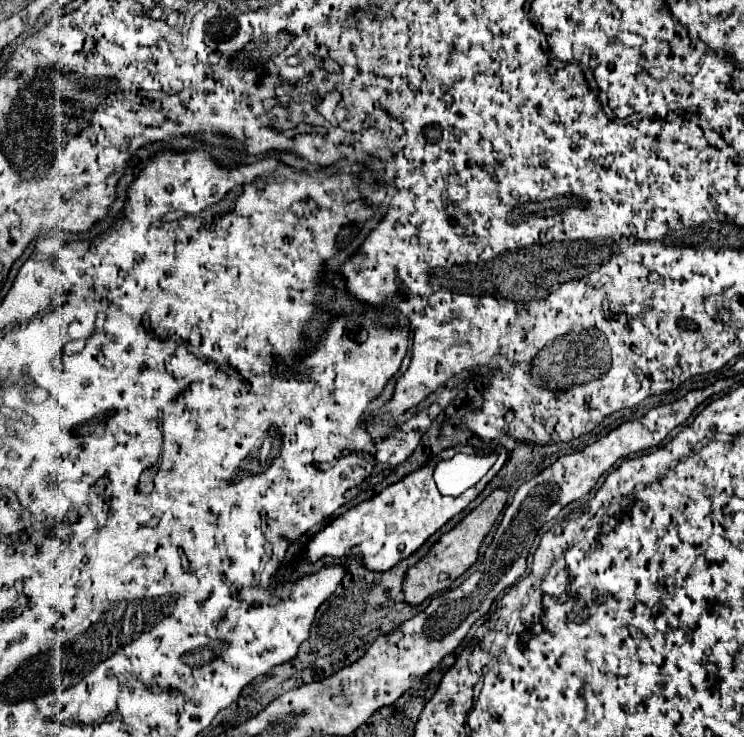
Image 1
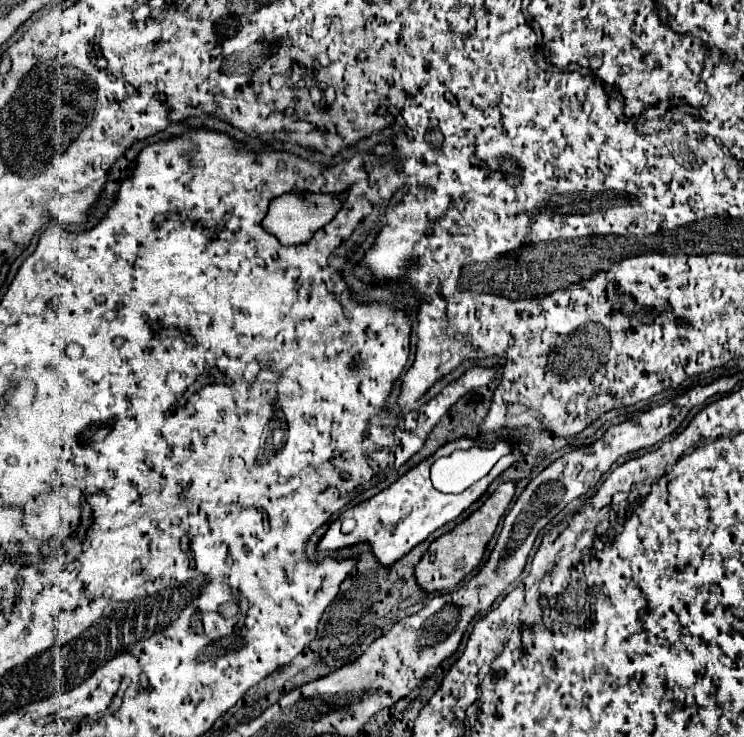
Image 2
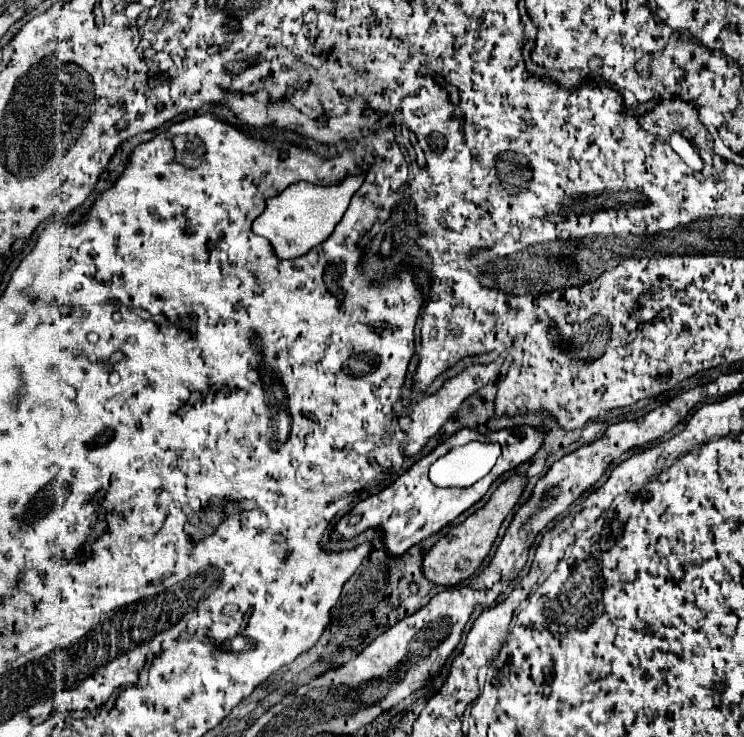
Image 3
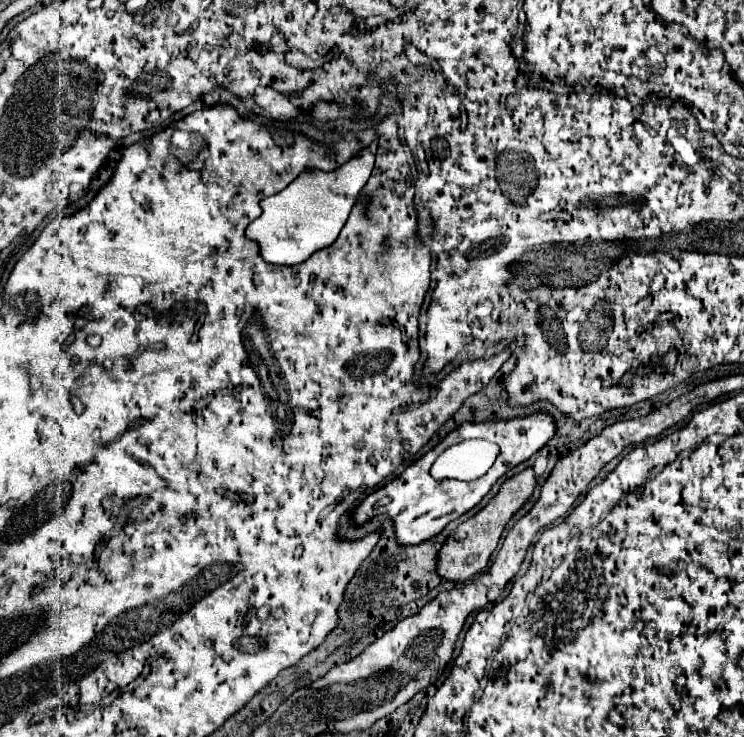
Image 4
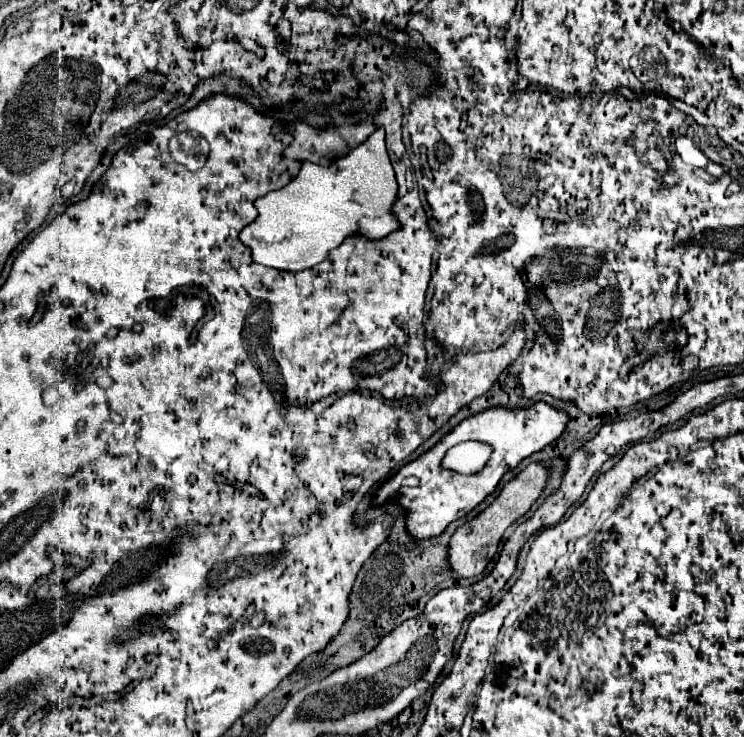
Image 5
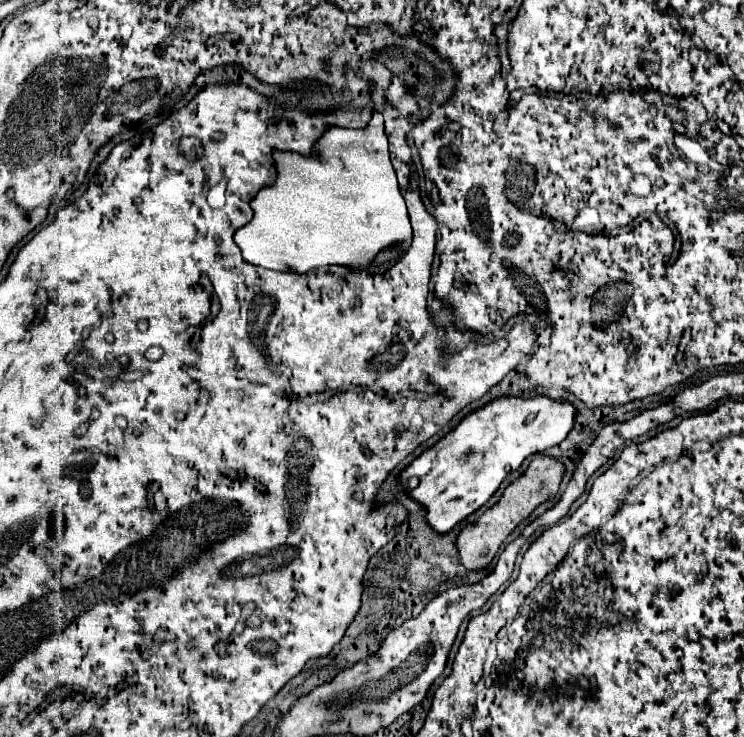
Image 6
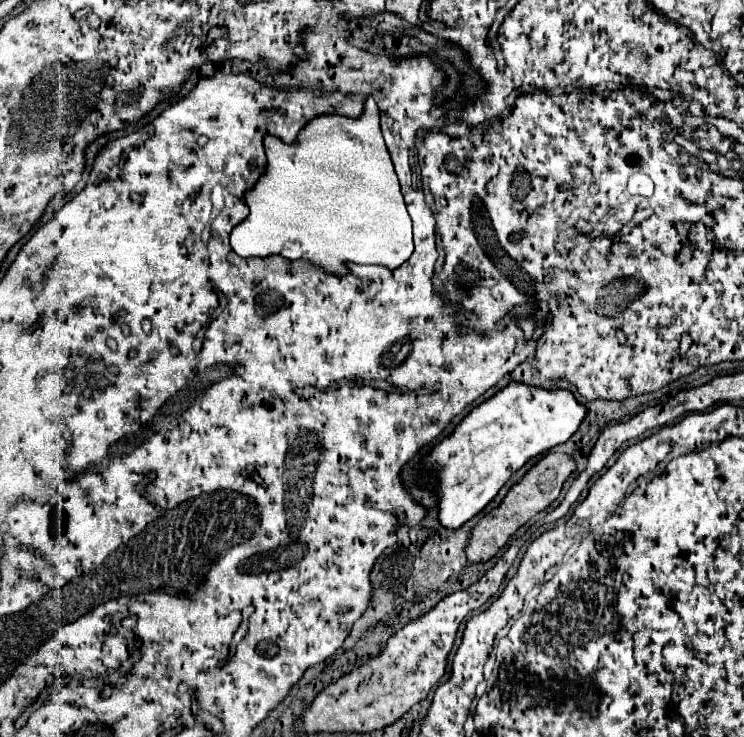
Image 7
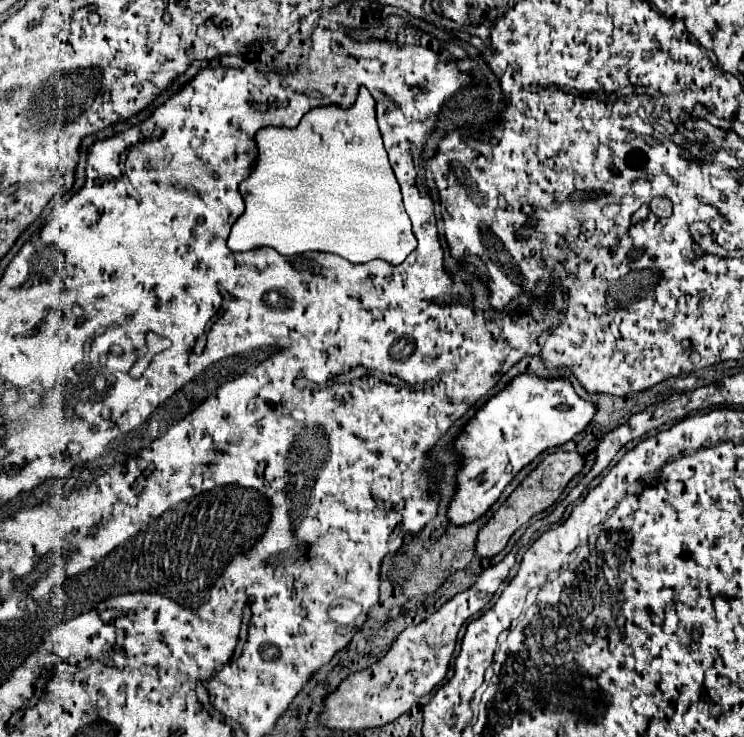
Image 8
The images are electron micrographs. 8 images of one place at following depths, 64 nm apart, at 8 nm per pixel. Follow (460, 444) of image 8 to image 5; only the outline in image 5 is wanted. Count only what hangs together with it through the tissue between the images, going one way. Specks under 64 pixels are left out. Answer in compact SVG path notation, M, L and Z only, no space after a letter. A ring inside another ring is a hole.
M536 402L526 408L504 408L504 406L494 406L484 412L478 412L474 416L468 416L462 420L452 432L448 432L436 446L432 446L428 452L418 456L416 460L404 464L400 472L388 480L376 494L374 502L386 502L388 498L396 498L400 506L408 510L406 522L408 522L408 534L412 538L434 538L440 536L448 524L464 518L468 512L472 512L480 502L490 496L500 478L506 474L506 470L516 468L524 458L528 458L534 452L540 452L554 440L558 440L568 424L568 414L546 404L546 402ZM466 440L476 440L476 442L486 442L492 446L492 456L486 462L486 466L480 472L474 474L458 474L454 470L442 468L442 460L446 452ZM408 476L418 476L420 484L416 488L406 488L400 482Z

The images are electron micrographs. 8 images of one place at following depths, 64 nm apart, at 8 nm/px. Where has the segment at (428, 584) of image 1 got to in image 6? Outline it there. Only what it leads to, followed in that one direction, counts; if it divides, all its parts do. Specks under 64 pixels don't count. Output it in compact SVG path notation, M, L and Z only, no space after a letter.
M536 456L530 462L528 470L504 490L498 504L494 504L490 510L486 510L476 522L464 526L464 530L460 532L460 536L456 540L462 566L466 566L468 570L486 568L492 562L492 558L496 556L496 552L500 550L502 542L514 532L514 528L518 524L522 524L540 504L544 504L556 496L564 472L566 472L566 466L560 458Z

